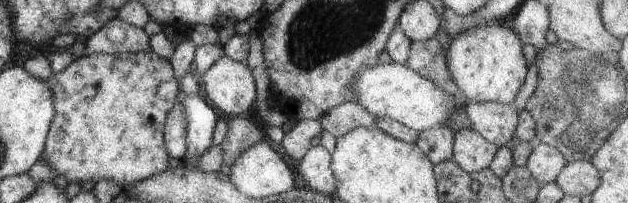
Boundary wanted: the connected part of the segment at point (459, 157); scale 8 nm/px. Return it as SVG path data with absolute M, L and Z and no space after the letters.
M463 128L454 134L451 159L465 172L476 173L489 167L498 148L477 131Z

